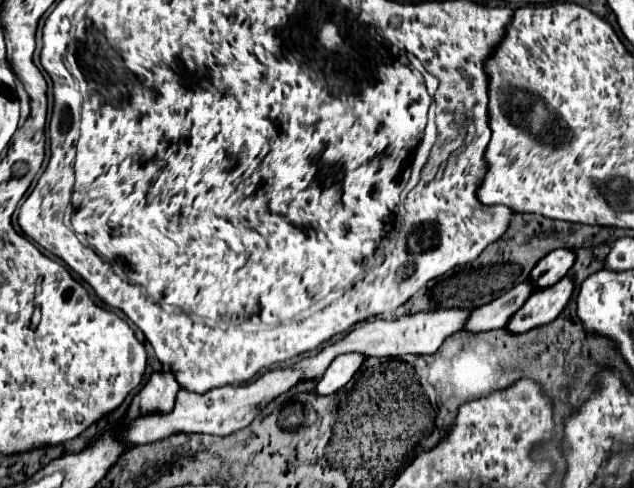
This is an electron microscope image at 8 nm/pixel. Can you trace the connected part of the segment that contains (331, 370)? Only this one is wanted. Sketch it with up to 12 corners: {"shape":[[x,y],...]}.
{"shape":[[362,353],[338,355],[316,393],[336,393],[364,363]]}

